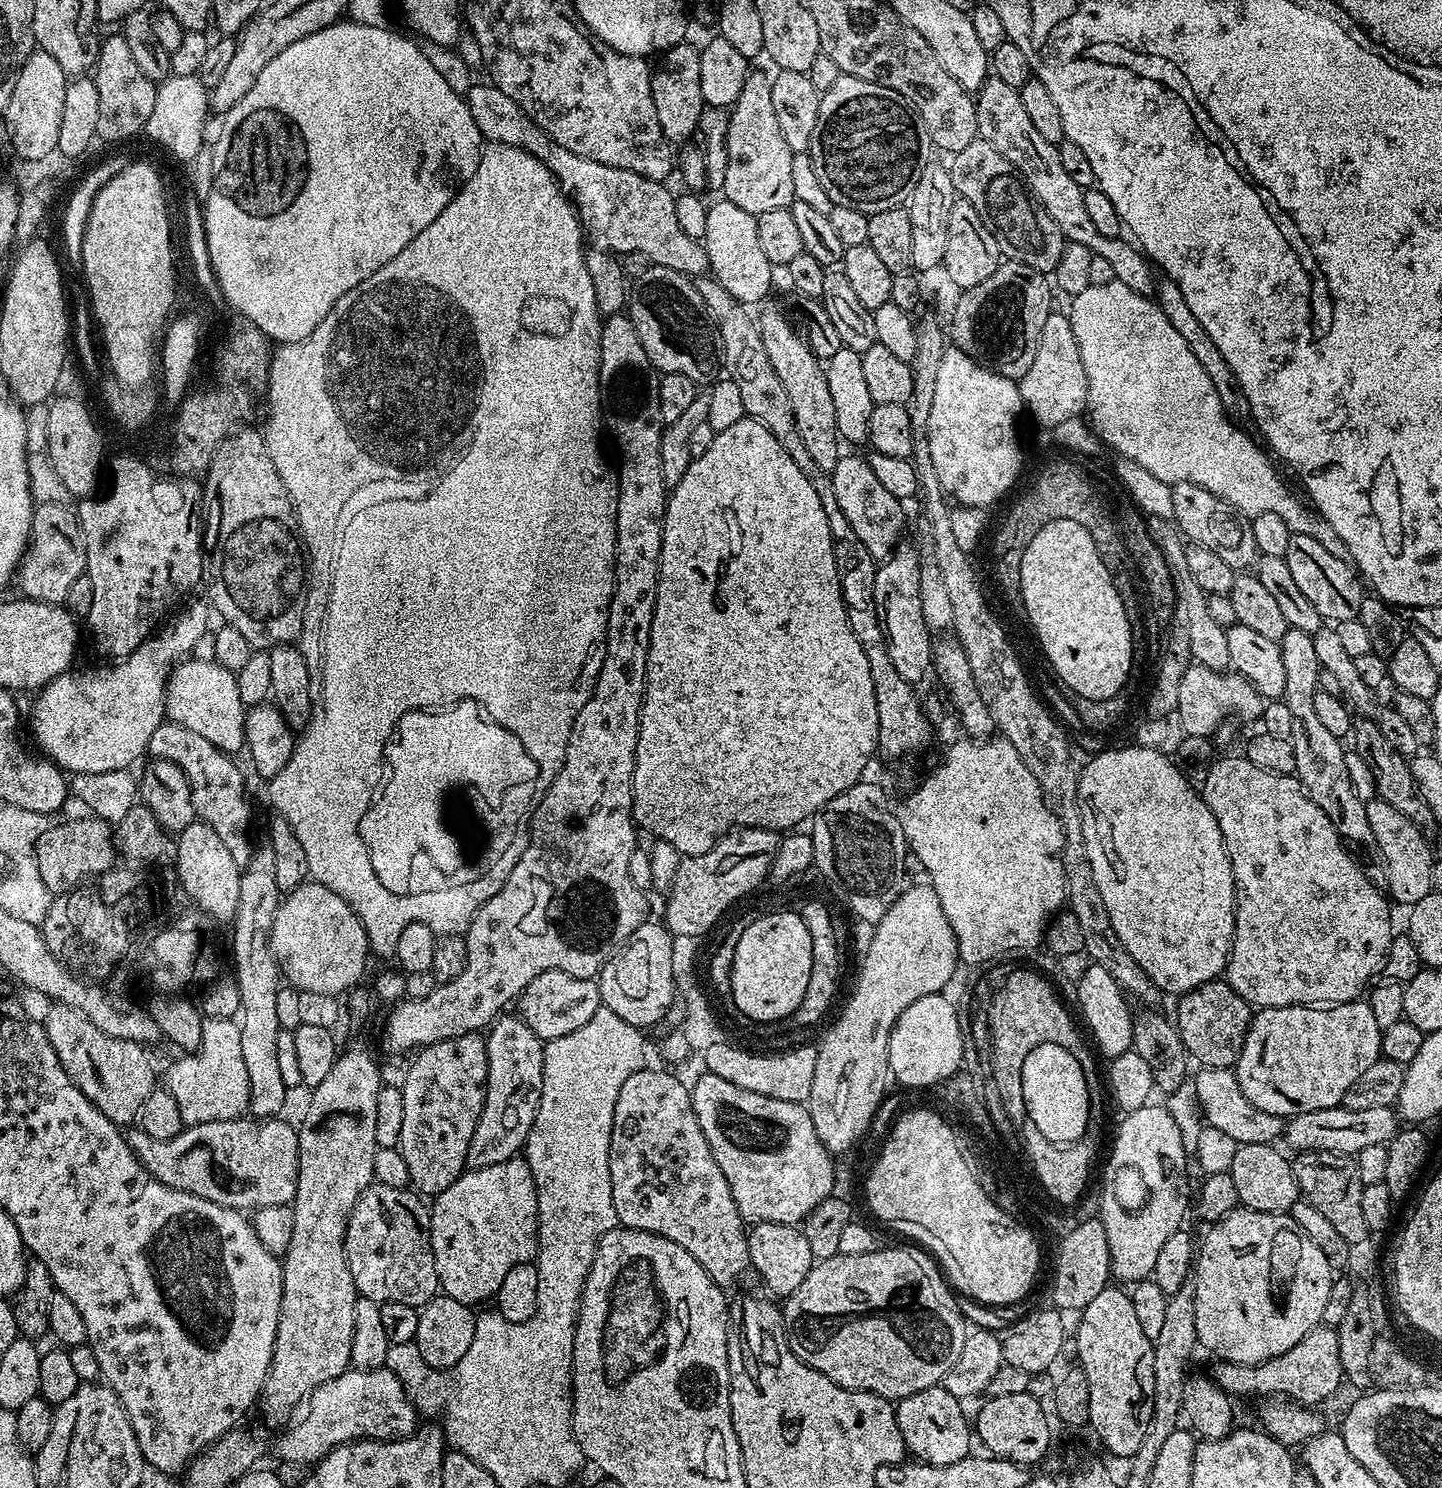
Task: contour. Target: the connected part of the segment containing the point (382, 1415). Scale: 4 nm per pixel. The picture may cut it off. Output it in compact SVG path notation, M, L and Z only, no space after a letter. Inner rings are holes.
M387 1367L373 1372L349 1370L338 1378L318 1386L307 1397L304 1420L293 1428L285 1427L276 1440L276 1452L281 1461L312 1466L329 1456L333 1450L353 1440L390 1440L407 1438L417 1431L416 1407L408 1401L404 1387Z

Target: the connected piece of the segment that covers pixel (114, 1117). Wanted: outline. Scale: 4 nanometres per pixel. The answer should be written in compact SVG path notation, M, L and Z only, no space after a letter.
M57 1002L42 1023L46 1038L54 1054L58 1054L58 1062L62 1062L62 1070L66 1070L72 1085L99 1112L106 1114L112 1124L125 1126L131 1120L133 1123L139 1117L142 1102L150 1098L158 1084L156 1072L144 1053L147 1052L145 1045L134 1040L110 1038L80 1013Z

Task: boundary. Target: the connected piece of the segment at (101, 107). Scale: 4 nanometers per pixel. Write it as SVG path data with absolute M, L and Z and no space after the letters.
M123 34L116 36L104 36L100 42L100 53L96 59L94 79L98 86L98 130L96 135L102 137L109 145L116 144L119 140L128 140L145 131L147 119L153 113L157 85L146 74L142 74L138 62L134 62L134 54L130 46L126 46L126 38Z

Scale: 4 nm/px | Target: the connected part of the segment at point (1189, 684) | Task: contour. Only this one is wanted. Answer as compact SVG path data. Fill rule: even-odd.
M1193 663L1182 674L1182 686L1178 686L1178 711L1182 718L1185 736L1211 737L1221 724L1231 721L1231 716L1259 721L1264 715L1265 697L1244 676L1235 670L1207 668Z

